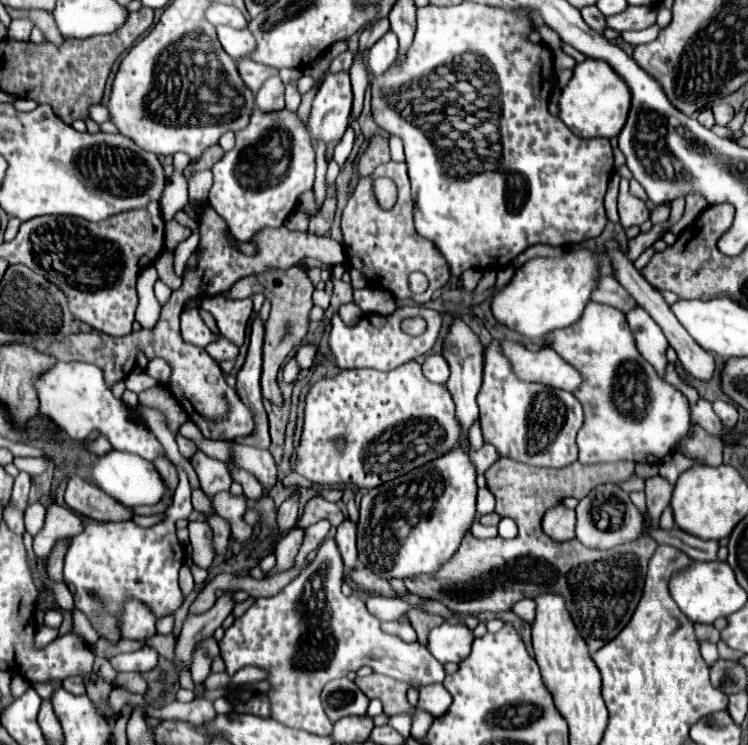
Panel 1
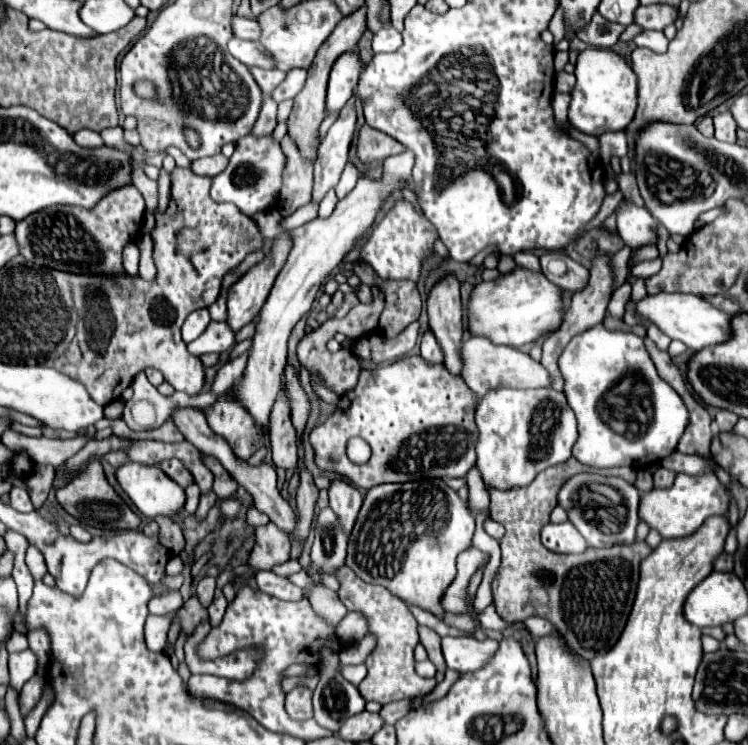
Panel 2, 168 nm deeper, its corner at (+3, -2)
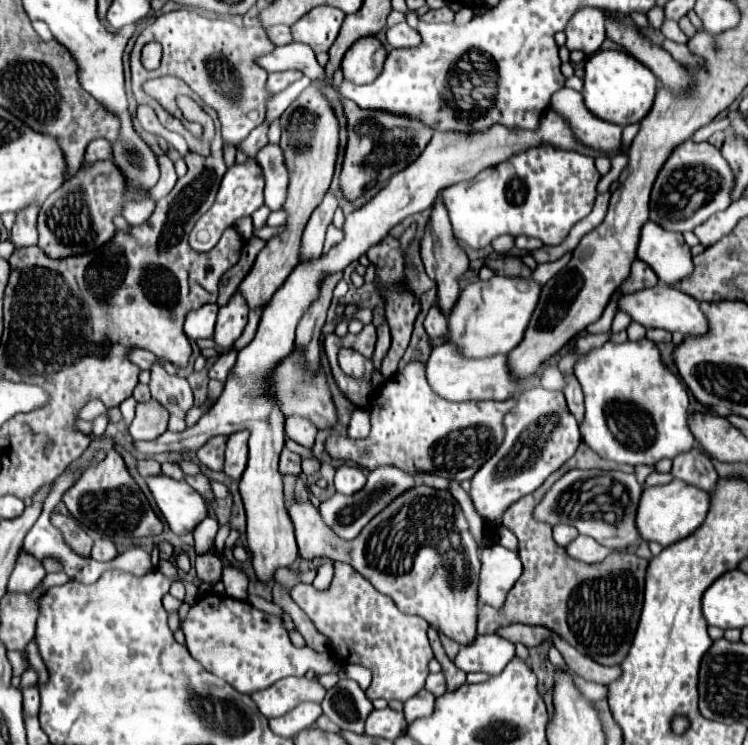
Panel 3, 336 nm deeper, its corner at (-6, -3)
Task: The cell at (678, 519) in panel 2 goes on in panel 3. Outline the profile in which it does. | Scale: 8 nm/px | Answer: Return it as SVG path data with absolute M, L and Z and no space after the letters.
M672 479L668 485L658 487L646 487L642 491L642 503L638 505L638 531L640 537L646 541L658 541L662 547L668 547L690 533L694 533L706 519L708 509L712 505L710 493L684 483L680 479Z

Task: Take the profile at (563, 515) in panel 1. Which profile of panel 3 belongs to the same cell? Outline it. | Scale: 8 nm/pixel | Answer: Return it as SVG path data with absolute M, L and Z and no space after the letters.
M578 535L574 541L570 541L570 545L566 547L566 553L584 563L598 563L606 555L610 555L610 549L602 547L600 543L596 543L586 535Z

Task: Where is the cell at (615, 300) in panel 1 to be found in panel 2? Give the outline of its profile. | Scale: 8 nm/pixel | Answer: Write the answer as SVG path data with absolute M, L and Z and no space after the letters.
M545 252L539 256L541 260L541 270L543 274L557 284L559 288L565 290L583 290L587 286L587 276L589 272L577 264L575 260L571 260L567 254L561 252Z

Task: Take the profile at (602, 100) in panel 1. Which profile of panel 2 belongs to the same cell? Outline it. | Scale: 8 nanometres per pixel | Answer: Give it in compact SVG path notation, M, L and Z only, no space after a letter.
M587 48L577 56L575 76L577 84L571 92L569 122L577 130L593 136L625 130L637 110L637 76L625 58L613 50Z

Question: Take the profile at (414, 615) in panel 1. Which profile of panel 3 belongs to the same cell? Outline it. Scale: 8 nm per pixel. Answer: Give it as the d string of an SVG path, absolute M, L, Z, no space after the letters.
M434 627L428 629L428 639L430 639L430 645L432 645L432 651L434 651L434 657L440 661L442 665L442 673L446 677L446 683L448 683L448 689L458 689L460 685L466 683L466 673L460 671L454 661L446 655L442 643L440 643L440 637L438 637L438 631Z

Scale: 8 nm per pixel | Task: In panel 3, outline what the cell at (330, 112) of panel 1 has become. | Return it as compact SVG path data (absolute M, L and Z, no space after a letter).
M376 37L358 39L358 43L354 43L354 47L350 47L342 59L344 79L354 85L372 83L378 77L378 71L382 71L384 59L386 49Z

